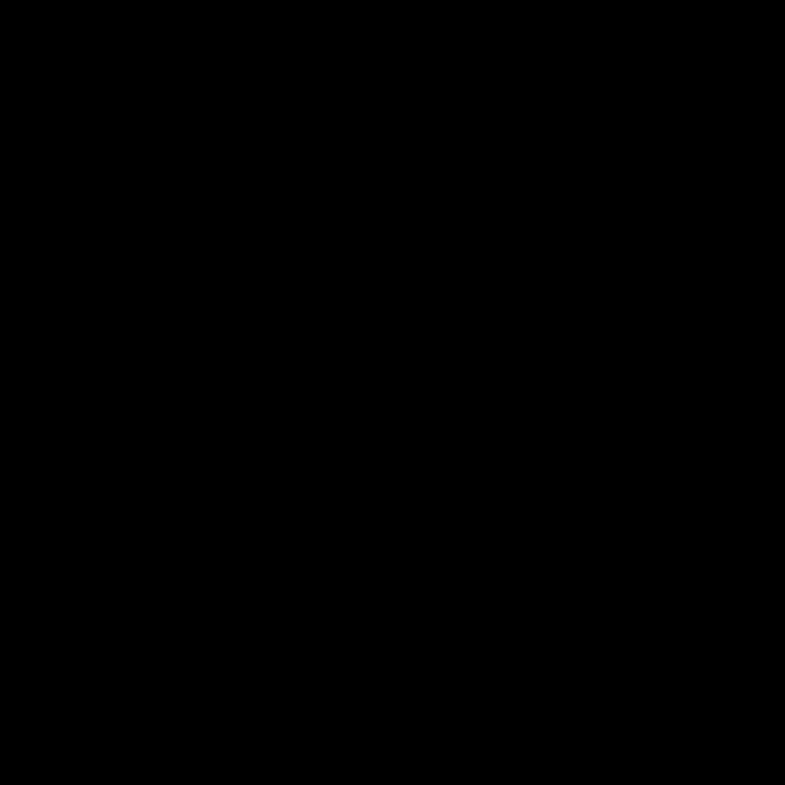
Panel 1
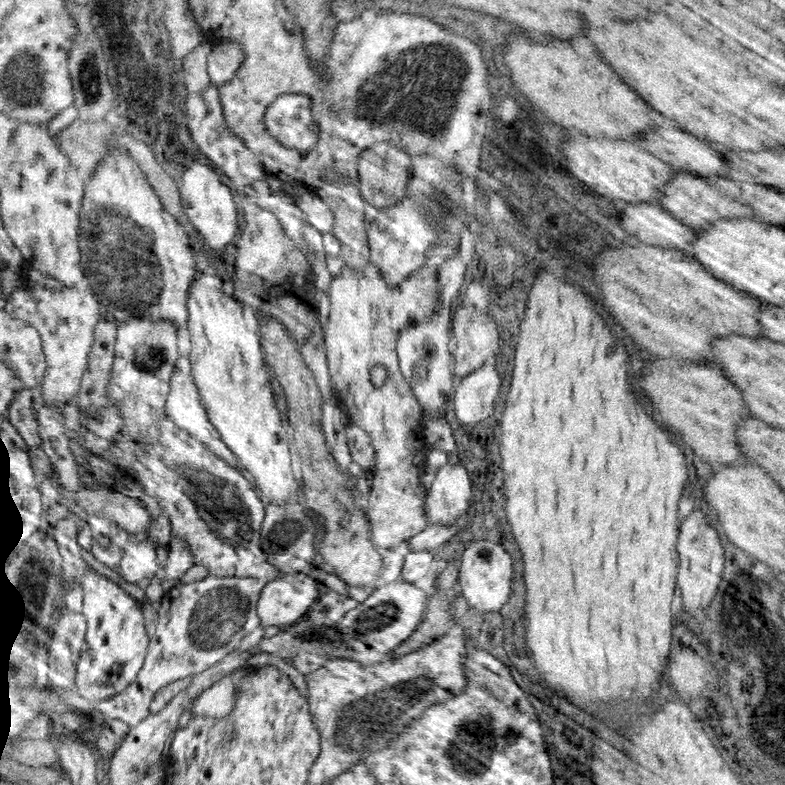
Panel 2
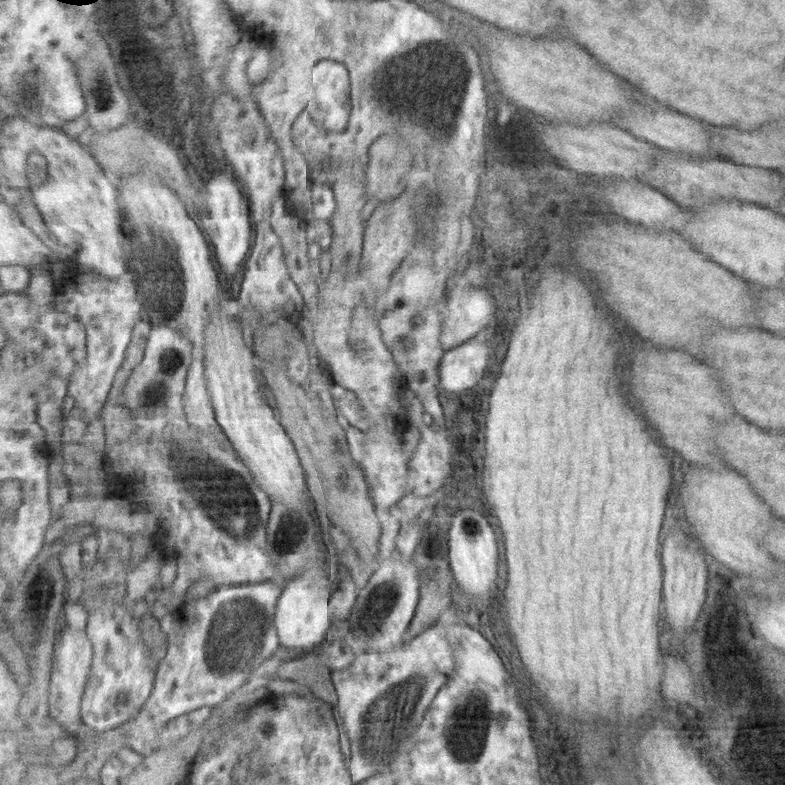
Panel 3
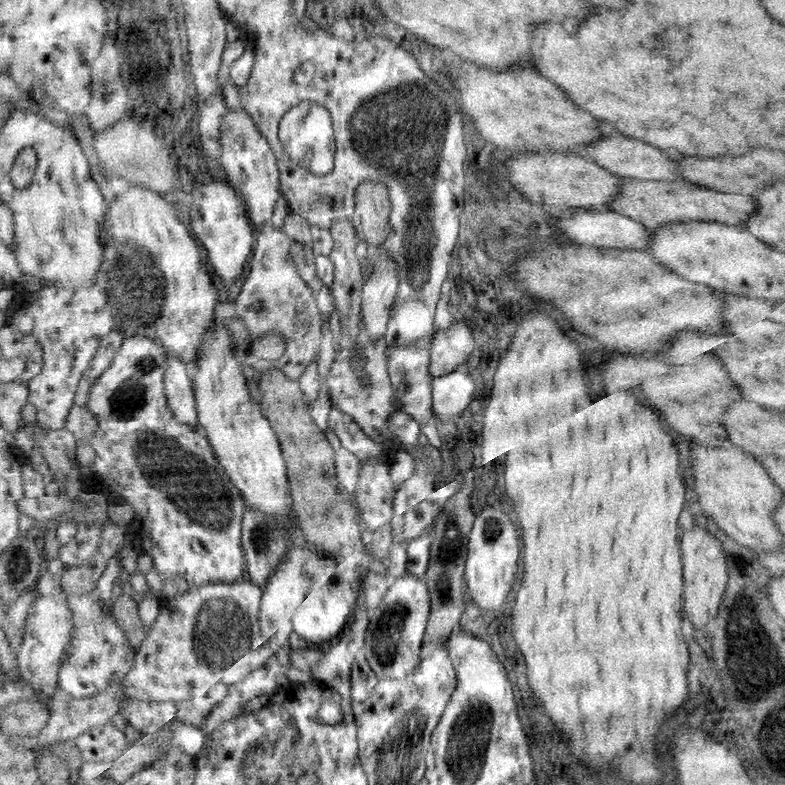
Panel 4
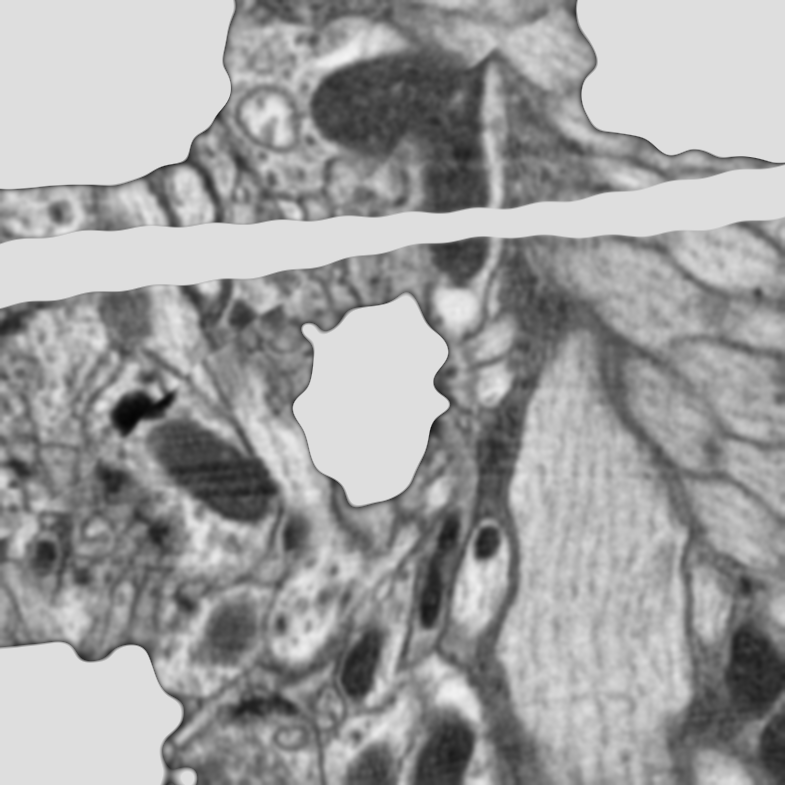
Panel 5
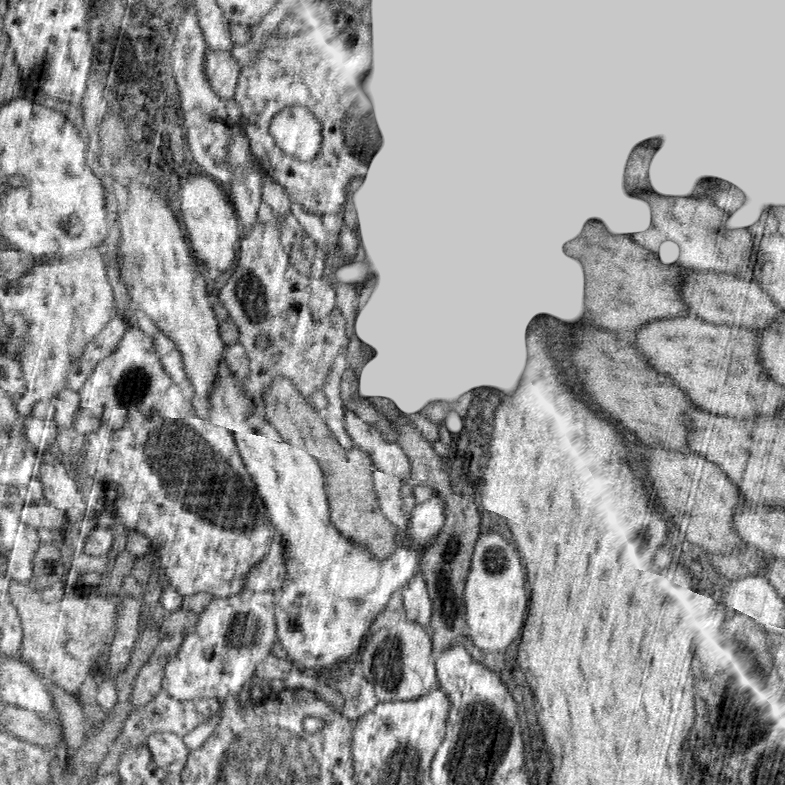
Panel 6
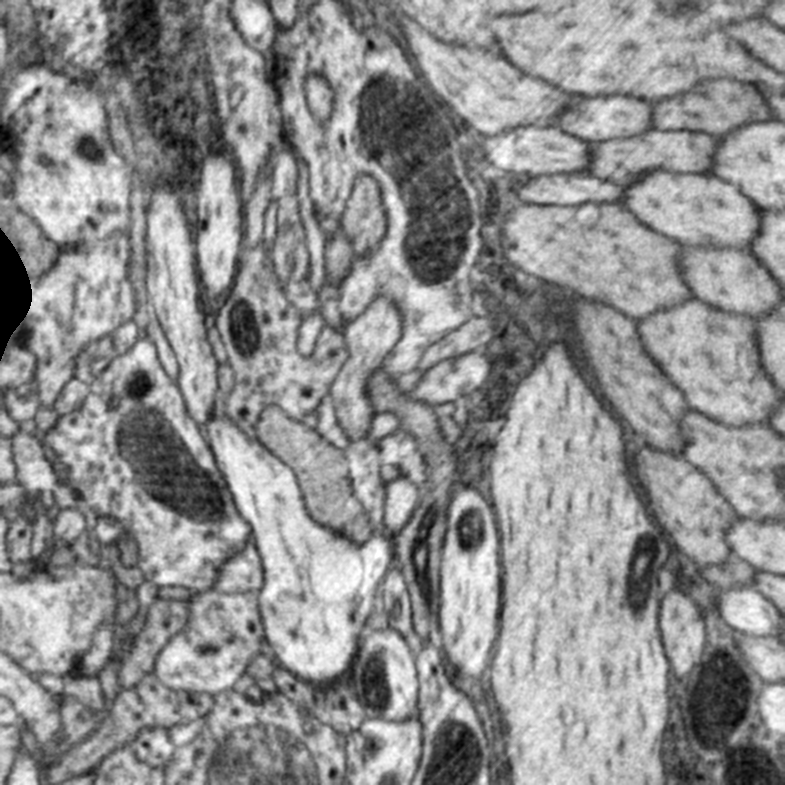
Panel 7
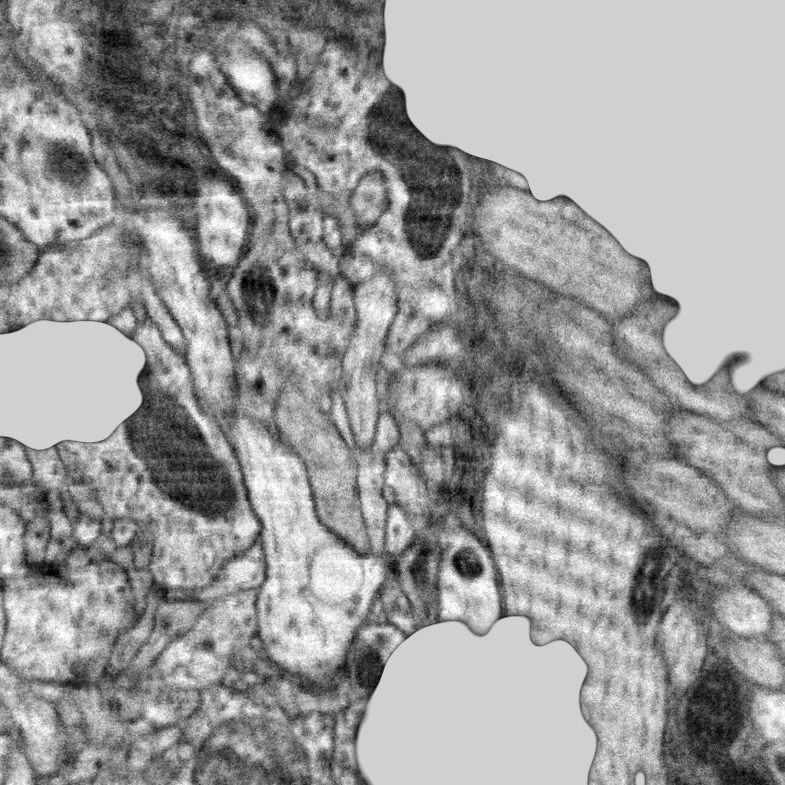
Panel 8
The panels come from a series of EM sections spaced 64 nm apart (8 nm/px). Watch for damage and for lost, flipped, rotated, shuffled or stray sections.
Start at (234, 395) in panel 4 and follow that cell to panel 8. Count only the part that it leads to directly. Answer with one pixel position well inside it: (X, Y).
(319, 592)

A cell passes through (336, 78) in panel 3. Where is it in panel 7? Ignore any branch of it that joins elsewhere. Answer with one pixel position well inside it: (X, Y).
(320, 94)

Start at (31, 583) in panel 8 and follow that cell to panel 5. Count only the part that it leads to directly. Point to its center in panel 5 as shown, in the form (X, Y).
(58, 624)

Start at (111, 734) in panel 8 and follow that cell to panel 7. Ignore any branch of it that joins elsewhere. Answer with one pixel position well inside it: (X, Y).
(88, 692)

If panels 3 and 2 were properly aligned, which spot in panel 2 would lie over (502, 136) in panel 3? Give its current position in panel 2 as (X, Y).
(507, 136)

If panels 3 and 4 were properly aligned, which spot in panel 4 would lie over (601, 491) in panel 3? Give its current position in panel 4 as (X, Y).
(622, 479)

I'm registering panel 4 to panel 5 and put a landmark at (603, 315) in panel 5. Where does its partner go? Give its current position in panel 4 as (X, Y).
(562, 319)

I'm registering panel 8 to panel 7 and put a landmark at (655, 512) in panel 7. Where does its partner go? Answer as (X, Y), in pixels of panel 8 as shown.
(663, 522)

